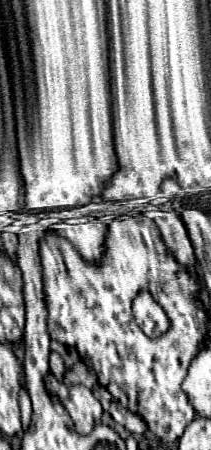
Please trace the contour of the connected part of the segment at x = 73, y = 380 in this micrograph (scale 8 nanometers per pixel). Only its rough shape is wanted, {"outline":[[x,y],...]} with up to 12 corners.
{"outline":[[83,362],[65,372],[65,384],[93,388],[97,376]]}

